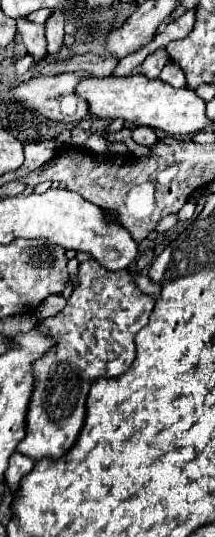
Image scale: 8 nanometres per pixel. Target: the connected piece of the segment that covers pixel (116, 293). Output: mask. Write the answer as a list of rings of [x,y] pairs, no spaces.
[[[94,259],[80,263],[78,281],[66,307],[36,323],[42,335],[54,339],[54,347],[32,363],[34,385],[26,413],[26,437],[16,451],[32,459],[56,459],[74,445],[84,423],[84,403],[92,381],[128,371],[136,355],[134,335],[148,323],[152,307],[154,299],[134,285],[126,269],[110,273]]]

